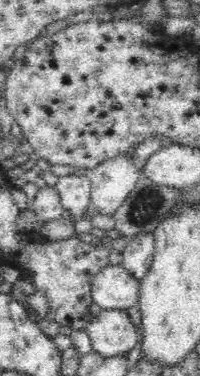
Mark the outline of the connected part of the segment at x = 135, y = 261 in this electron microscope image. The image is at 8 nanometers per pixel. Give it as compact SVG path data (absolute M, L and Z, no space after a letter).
M141 234L127 240L127 245L122 252L121 264L133 278L141 281L148 274L153 263L154 253L154 234Z

